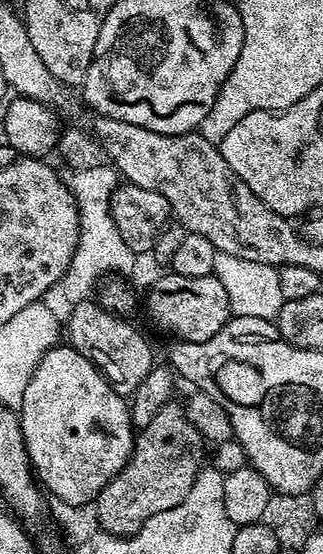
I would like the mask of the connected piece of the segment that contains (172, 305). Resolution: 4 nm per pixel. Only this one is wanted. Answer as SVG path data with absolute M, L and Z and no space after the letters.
M164 272L160 279L148 290L148 314L173 339L182 342L201 342L210 340L221 330L232 314L230 300L226 296L226 288L222 288L222 280L218 280L213 273L206 276L182 276L171 272Z

